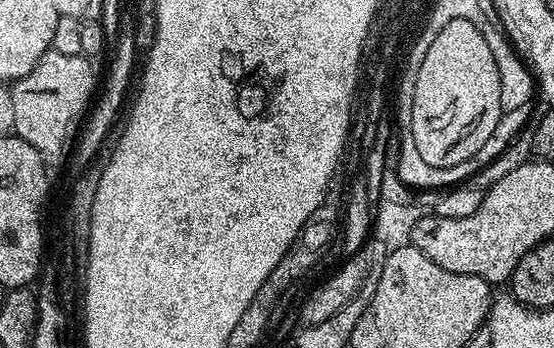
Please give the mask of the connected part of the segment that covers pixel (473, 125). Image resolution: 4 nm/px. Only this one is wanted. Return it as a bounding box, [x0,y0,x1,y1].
[413,21,503,163]

